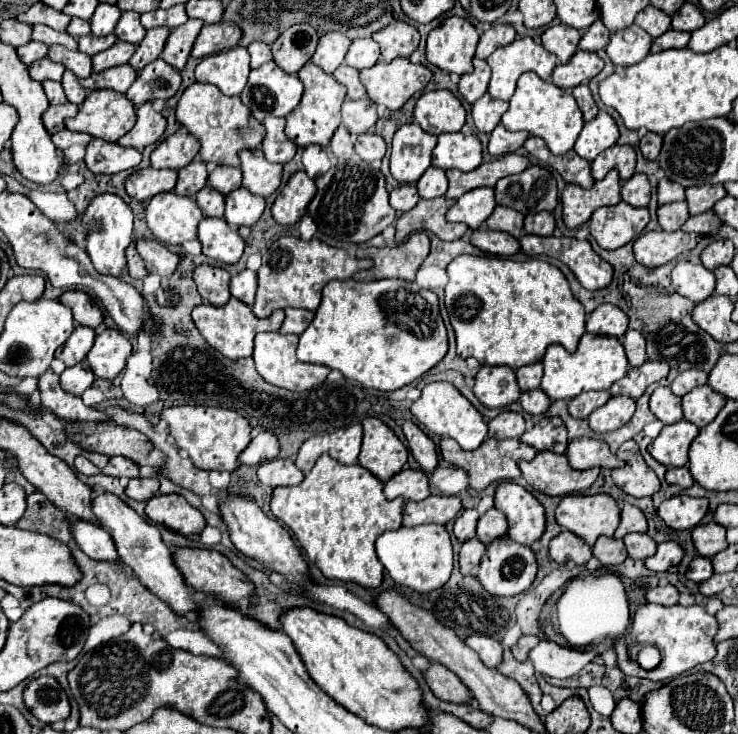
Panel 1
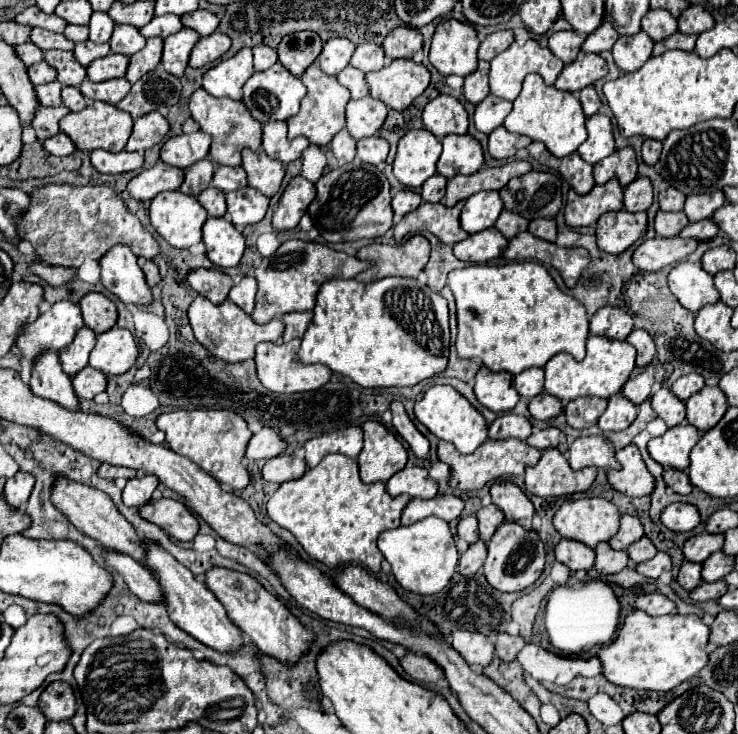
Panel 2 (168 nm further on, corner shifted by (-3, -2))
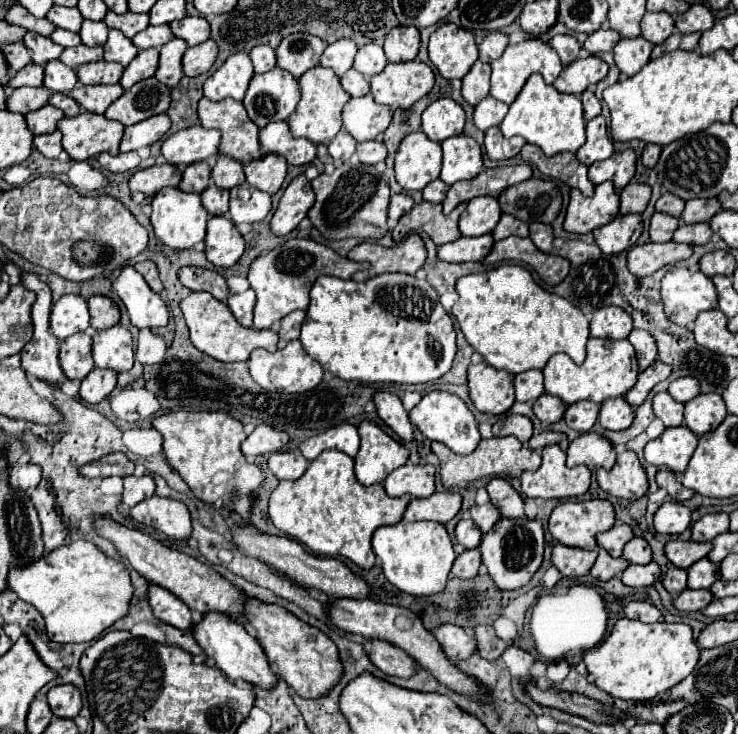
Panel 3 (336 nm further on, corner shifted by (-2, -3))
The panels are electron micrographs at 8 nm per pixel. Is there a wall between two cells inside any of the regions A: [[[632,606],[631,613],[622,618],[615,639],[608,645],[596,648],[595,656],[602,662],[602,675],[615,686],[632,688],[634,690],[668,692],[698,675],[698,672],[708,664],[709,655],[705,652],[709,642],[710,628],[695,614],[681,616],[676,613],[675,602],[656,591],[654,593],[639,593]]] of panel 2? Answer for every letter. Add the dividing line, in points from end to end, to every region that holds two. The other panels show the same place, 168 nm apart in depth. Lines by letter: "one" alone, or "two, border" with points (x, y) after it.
A: two, border (632, 608), (641, 609), (650, 615), (675, 613)

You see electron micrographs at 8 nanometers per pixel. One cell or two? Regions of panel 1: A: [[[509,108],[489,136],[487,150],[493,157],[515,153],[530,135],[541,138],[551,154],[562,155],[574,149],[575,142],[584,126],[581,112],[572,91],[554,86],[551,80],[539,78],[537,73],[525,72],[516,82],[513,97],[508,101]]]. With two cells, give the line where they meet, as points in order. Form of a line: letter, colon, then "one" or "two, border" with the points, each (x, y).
A: two, border (502, 123), (506, 129), (513, 131), (523, 130), (529, 135)

